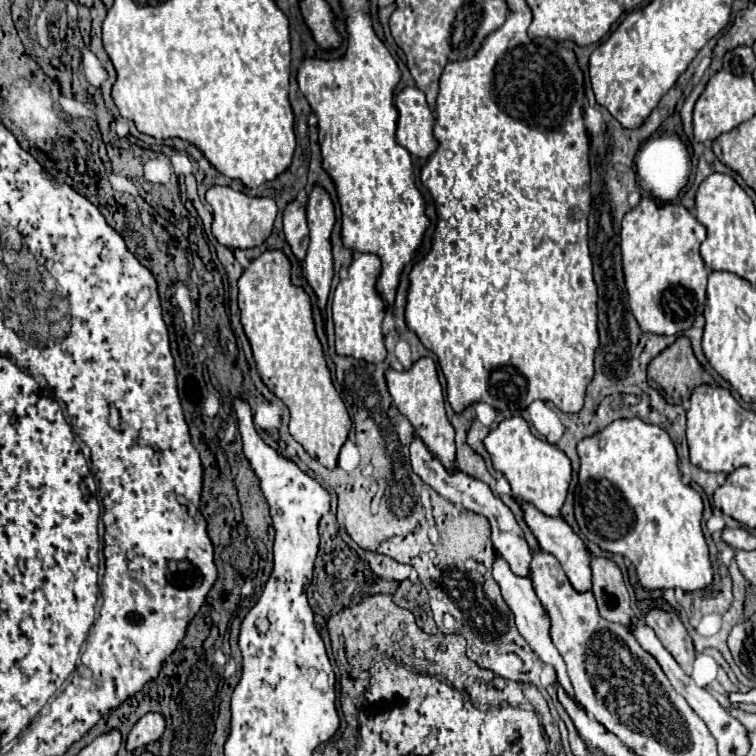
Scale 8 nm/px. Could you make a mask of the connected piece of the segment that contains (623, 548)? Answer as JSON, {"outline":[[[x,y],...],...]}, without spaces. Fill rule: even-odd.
{"outline":[[[640,418],[614,420],[600,430],[594,438],[578,442],[580,456],[580,480],[576,488],[574,508],[580,530],[588,540],[596,542],[602,550],[622,554],[632,560],[640,584],[648,590],[682,588],[684,592],[706,590],[714,580],[714,568],[708,554],[708,544],[702,534],[702,498],[700,494],[682,482],[678,470],[676,448],[660,426],[646,424]]]}

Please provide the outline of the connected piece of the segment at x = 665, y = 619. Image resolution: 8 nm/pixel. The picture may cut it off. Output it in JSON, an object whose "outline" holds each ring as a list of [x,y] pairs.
{"outline":[[[652,608],[646,616],[644,622],[656,632],[664,648],[676,658],[676,662],[682,666],[686,674],[692,674],[692,662],[694,662],[694,646],[692,638],[688,636],[682,620],[678,618],[676,612],[664,612],[660,608]]]}

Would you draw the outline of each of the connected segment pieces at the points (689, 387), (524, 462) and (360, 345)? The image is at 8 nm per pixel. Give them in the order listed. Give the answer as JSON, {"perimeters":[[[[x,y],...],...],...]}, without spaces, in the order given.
{"perimeters":[[[[678,336],[678,340],[672,346],[664,348],[648,364],[648,382],[656,384],[662,390],[662,394],[666,396],[666,400],[670,400],[672,404],[688,404],[692,390],[700,384],[714,384],[714,378],[696,360],[692,346],[690,346],[690,340],[686,336]]],[[[522,416],[502,420],[494,430],[490,430],[484,444],[492,456],[494,468],[508,478],[512,486],[512,494],[516,498],[534,504],[546,516],[560,518],[560,510],[566,502],[566,494],[572,478],[572,468],[568,456],[558,446],[552,446],[536,438]]],[[[358,254],[348,268],[348,276],[340,280],[334,292],[332,318],[336,326],[336,352],[380,364],[386,358],[382,318],[384,304],[376,292],[376,276],[380,276],[380,258],[376,254]]]]}

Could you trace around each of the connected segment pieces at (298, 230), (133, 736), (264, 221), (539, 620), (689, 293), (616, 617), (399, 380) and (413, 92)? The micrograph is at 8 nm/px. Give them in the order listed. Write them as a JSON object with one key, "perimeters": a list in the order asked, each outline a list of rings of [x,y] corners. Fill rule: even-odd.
{"perimeters":[[[[298,202],[288,204],[284,210],[284,234],[296,260],[302,264],[308,248],[308,224],[306,224],[306,212],[298,206]]],[[[146,714],[142,716],[134,728],[130,730],[128,738],[126,738],[126,750],[134,752],[138,748],[144,748],[152,742],[156,742],[164,732],[164,718],[160,714]]],[[[212,186],[206,192],[206,202],[212,206],[212,234],[228,250],[248,250],[262,246],[272,232],[276,218],[276,202],[272,198],[250,198],[230,186]]],[[[498,554],[494,558],[494,564],[492,564],[492,576],[494,580],[498,582],[500,590],[502,590],[502,598],[504,602],[510,606],[514,618],[516,618],[516,626],[520,630],[520,634],[524,636],[524,640],[530,644],[530,648],[540,656],[540,660],[544,664],[550,664],[554,666],[556,670],[556,676],[560,680],[560,686],[562,688],[568,688],[568,694],[574,698],[574,692],[572,692],[572,684],[568,680],[568,674],[566,674],[566,666],[564,666],[564,660],[560,656],[560,652],[556,650],[556,646],[552,644],[550,636],[548,636],[548,618],[544,616],[544,608],[540,608],[540,600],[536,600],[536,594],[532,592],[532,582],[528,578],[522,578],[522,576],[516,576],[510,568],[508,568],[508,562]]],[[[642,198],[622,220],[620,248],[628,302],[634,318],[644,332],[682,334],[694,324],[694,318],[706,306],[706,266],[700,256],[700,244],[706,228],[696,216],[676,202],[658,202]]],[[[590,556],[590,566],[592,566],[592,592],[598,602],[600,616],[612,622],[620,622],[628,628],[632,608],[618,564],[612,558]]],[[[420,358],[418,362],[414,362],[414,366],[410,370],[404,370],[404,372],[388,370],[386,372],[386,380],[388,380],[390,396],[392,396],[394,404],[398,406],[398,410],[410,420],[410,424],[414,426],[416,434],[422,438],[422,442],[426,444],[430,454],[436,460],[440,460],[450,474],[454,474],[458,470],[458,466],[456,466],[454,428],[452,428],[452,424],[446,418],[444,394],[442,394],[442,386],[440,386],[440,380],[438,380],[436,364],[432,362],[432,358]]],[[[404,88],[394,100],[398,108],[396,142],[418,158],[428,158],[436,150],[432,136],[434,116],[426,104],[424,92],[418,88]]]]}

